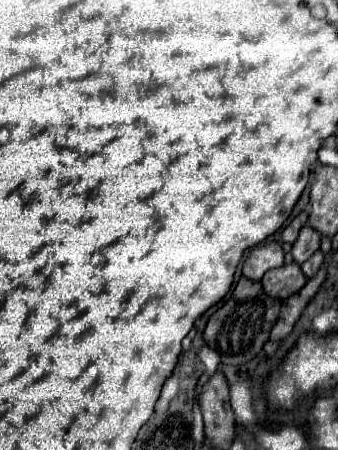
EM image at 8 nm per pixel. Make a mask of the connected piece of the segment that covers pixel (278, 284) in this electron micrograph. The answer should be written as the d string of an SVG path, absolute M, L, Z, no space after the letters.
M290 262L286 266L268 270L262 278L262 284L264 284L264 292L268 292L268 296L286 300L292 294L300 292L300 288L306 284L306 276L296 262Z

